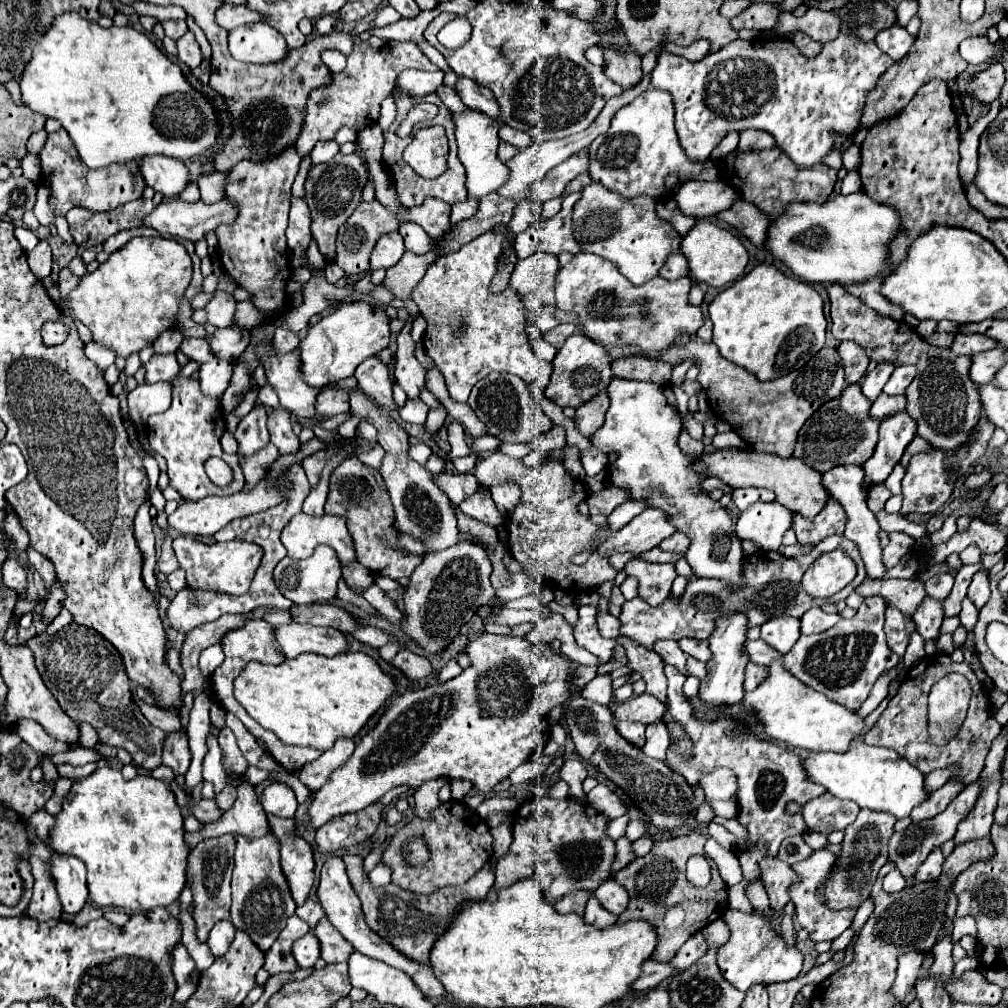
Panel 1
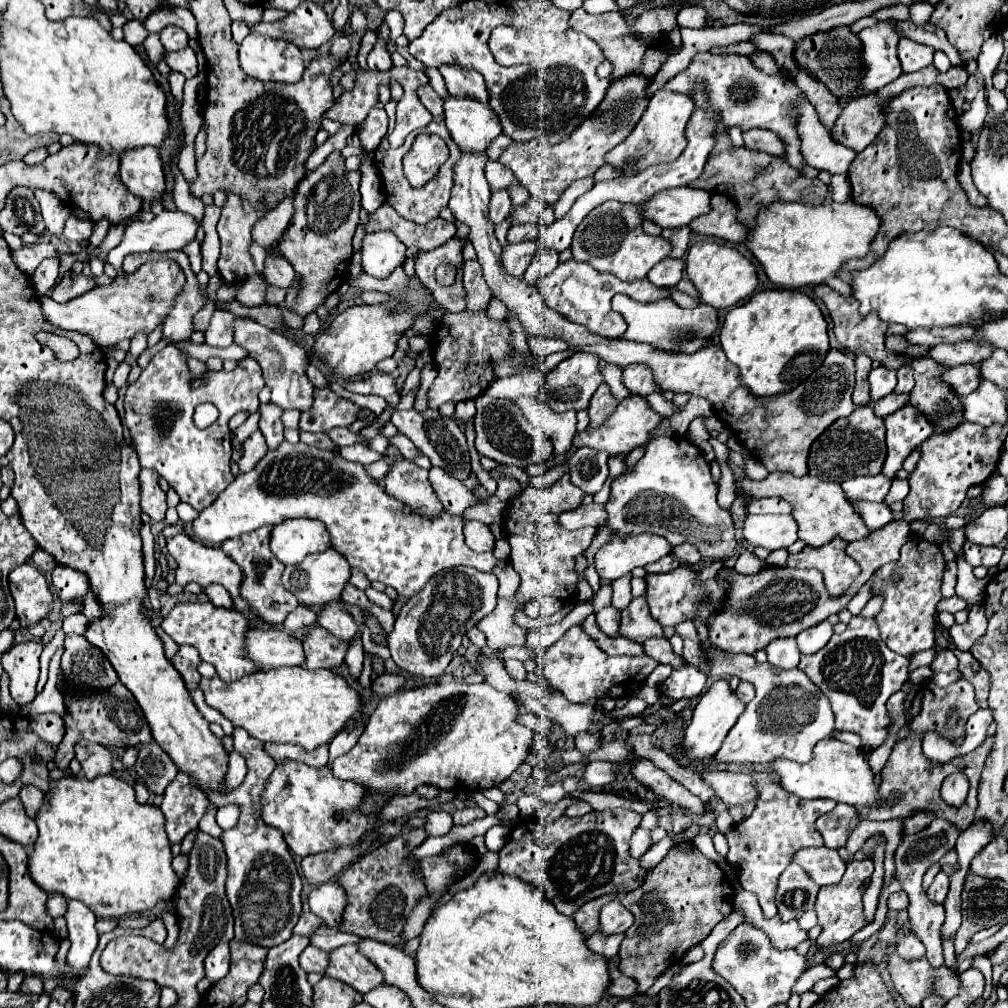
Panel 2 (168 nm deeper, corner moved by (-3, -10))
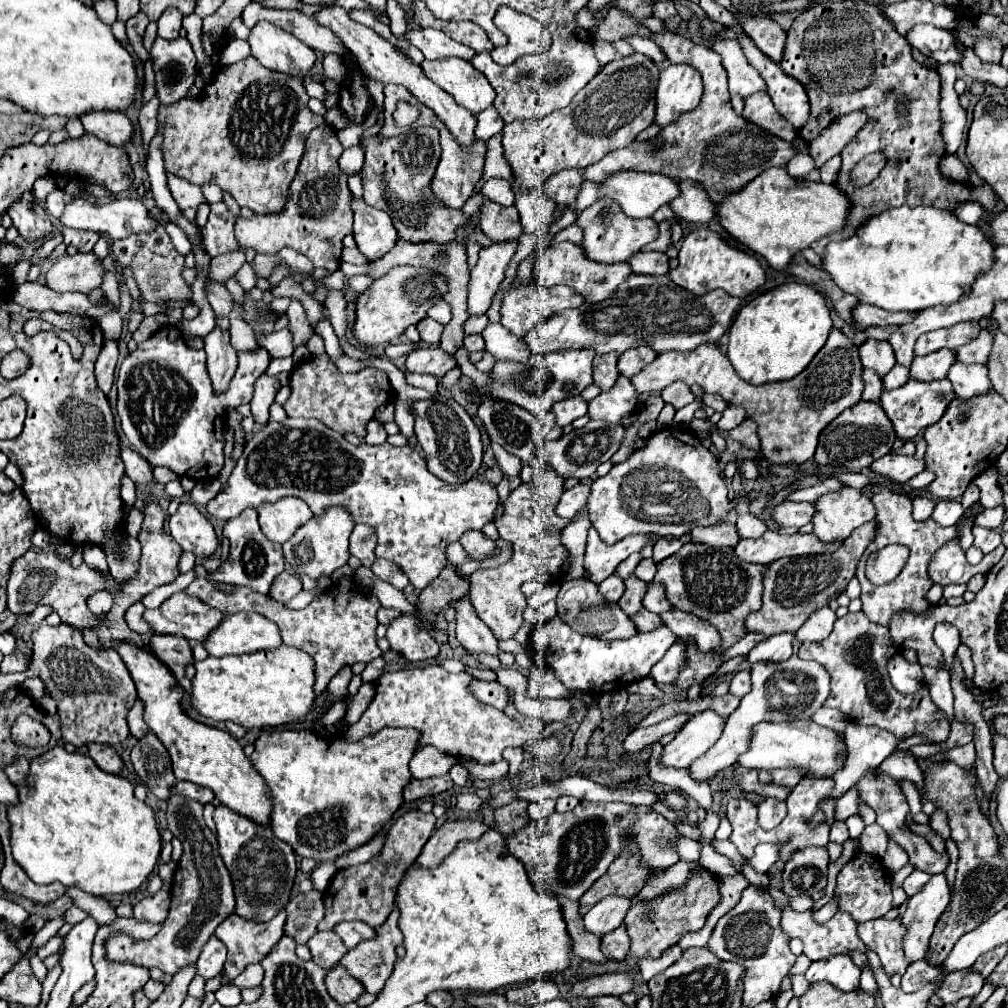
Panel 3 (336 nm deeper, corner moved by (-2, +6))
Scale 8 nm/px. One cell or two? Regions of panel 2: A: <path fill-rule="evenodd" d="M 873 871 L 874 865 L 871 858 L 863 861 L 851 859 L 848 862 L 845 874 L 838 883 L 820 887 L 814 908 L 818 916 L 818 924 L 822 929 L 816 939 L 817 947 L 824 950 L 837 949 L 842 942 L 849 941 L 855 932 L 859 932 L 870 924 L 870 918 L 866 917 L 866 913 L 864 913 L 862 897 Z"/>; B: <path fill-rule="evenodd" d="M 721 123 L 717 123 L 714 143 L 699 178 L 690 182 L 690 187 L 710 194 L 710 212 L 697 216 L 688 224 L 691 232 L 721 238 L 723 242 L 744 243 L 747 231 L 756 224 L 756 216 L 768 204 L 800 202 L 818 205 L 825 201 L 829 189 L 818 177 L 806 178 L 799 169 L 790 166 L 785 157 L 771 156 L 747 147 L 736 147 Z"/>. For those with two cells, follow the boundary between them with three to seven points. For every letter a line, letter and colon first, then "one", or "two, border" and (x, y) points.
A: one
B: two, border (710, 195), (718, 192), (726, 195), (737, 209), (735, 220), (742, 223), (747, 229)

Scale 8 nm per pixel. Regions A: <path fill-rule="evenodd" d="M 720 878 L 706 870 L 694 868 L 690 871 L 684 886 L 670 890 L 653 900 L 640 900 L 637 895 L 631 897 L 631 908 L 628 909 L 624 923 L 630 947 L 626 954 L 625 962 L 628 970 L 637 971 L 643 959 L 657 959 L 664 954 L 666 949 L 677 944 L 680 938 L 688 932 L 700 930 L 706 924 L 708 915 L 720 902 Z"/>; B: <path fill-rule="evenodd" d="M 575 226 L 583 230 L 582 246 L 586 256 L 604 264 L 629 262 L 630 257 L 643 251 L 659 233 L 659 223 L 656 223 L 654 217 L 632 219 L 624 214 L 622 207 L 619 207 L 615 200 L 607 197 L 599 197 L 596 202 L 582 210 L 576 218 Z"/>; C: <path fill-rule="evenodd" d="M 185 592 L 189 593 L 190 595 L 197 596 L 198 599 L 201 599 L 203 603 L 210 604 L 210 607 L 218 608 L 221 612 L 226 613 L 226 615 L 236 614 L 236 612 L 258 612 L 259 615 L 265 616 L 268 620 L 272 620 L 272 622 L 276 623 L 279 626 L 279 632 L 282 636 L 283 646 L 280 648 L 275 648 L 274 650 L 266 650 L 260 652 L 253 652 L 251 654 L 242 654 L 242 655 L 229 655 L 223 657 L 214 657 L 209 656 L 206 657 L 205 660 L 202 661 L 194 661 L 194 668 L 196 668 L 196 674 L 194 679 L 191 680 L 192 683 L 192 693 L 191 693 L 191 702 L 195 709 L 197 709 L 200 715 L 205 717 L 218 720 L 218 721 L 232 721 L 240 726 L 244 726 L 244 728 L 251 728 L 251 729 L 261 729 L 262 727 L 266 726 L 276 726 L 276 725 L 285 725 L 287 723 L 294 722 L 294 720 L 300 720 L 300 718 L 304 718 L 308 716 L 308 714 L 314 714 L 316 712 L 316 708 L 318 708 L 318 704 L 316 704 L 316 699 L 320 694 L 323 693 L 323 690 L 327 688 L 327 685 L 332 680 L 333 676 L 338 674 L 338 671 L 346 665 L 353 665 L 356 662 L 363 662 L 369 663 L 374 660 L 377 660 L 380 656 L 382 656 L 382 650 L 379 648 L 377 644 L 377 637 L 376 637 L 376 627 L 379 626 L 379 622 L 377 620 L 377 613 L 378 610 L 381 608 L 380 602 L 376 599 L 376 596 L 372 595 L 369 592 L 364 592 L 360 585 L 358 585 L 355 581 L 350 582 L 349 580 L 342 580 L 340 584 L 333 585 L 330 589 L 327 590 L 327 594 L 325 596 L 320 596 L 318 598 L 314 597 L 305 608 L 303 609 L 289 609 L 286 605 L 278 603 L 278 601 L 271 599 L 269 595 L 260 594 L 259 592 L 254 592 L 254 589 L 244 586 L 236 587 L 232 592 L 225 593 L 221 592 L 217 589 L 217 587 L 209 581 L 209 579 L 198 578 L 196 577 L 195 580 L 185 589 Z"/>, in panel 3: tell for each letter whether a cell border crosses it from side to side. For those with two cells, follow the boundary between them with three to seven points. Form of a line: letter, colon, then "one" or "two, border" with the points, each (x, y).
A: one
B: one
C: two, border (283, 645), (302, 649), (313, 660), (315, 675), (313, 687), (318, 695)

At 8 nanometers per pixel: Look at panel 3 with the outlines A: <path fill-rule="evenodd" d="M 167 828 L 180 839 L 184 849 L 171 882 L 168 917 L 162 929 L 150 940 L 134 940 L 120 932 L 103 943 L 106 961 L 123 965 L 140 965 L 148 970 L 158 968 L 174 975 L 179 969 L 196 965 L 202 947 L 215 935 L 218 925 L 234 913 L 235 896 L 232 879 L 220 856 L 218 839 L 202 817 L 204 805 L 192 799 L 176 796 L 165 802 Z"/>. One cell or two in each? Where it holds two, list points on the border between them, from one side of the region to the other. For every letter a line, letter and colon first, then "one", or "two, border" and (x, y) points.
A: one

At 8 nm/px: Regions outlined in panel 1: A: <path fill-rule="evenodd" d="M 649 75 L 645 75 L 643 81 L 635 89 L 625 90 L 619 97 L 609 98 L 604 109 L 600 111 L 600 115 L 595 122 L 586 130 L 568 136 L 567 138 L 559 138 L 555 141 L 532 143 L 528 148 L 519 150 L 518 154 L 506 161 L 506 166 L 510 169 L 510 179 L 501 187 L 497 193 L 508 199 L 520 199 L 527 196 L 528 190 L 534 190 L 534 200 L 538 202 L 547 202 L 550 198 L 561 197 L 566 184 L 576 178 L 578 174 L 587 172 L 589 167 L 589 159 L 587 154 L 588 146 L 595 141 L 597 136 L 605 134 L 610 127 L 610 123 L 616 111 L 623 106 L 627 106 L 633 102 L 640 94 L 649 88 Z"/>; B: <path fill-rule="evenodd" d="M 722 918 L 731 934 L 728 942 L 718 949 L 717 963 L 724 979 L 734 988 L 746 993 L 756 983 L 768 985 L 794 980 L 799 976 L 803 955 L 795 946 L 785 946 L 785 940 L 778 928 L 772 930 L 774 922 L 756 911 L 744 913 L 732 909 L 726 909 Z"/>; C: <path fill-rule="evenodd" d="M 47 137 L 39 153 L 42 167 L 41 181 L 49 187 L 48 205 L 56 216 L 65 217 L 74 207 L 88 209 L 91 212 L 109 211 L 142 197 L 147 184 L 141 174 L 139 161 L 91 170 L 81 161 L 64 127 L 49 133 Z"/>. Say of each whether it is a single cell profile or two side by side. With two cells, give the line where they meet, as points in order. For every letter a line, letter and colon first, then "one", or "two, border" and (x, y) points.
A: two, border (586, 149), (584, 148), (574, 153), (552, 167), (530, 188)
B: one
C: one

